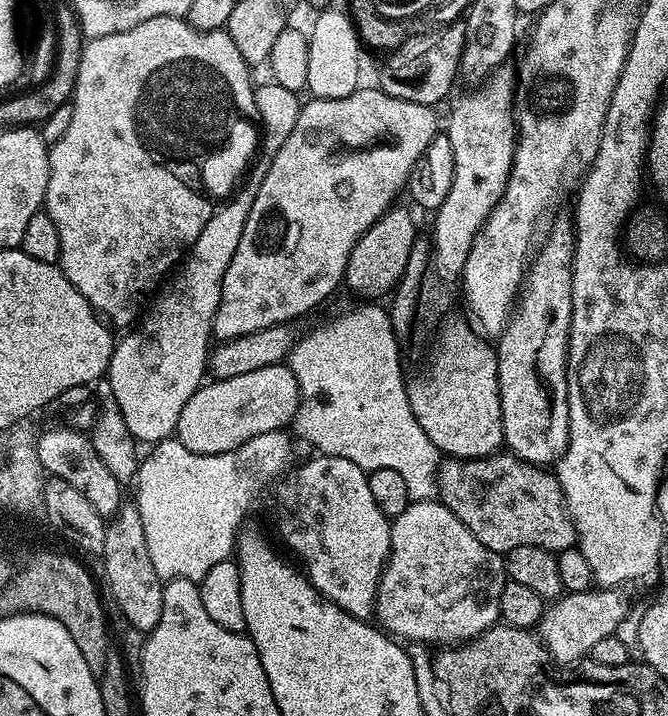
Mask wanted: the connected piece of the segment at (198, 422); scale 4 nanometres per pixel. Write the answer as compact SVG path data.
M271 364L235 378L215 379L201 385L183 407L174 434L194 453L213 456L232 452L258 434L279 431L291 425L300 402L300 387L293 372L286 364Z

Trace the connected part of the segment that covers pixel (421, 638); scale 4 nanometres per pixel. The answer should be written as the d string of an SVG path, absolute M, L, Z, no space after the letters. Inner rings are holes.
M435 499L409 503L402 514L394 517L391 525L392 552L380 577L380 594L374 613L375 619L381 620L379 623L385 633L404 642L417 640L420 644L451 646L480 636L500 620L500 599L506 583L504 556L482 546L445 504Z

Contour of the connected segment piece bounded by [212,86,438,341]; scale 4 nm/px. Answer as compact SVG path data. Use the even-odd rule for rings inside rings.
M360 86L348 97L329 100L312 98L309 101L309 104L307 101L301 107L298 122L294 122L294 130L290 130L290 138L286 138L278 154L272 157L272 165L262 178L262 186L254 198L254 206L250 206L250 218L246 218L246 230L242 230L242 238L238 238L238 250L234 250L234 258L230 258L230 266L226 266L226 278L222 278L222 298L212 323L213 337L219 341L256 333L275 324L288 324L295 316L304 316L311 308L318 307L336 287L341 287L348 259L358 238L362 238L362 234L366 234L366 230L370 230L370 226L374 226L374 222L378 222L384 213L397 203L396 195L403 188L405 191L406 185L411 181L412 171L420 163L432 139L438 135L435 107L394 98L378 86L372 88Z

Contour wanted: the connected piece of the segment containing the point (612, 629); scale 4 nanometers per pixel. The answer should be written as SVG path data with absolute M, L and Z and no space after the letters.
M589 590L561 595L545 611L538 625L538 635L549 657L560 664L572 664L589 655L602 638L613 635L624 620L628 604L616 590Z

